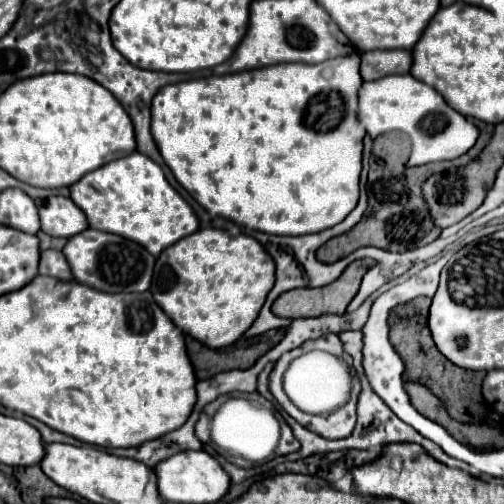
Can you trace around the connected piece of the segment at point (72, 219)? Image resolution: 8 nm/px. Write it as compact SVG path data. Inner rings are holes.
M51 195L39 209L41 231L51 237L73 237L87 229L85 213L69 199L61 195Z

